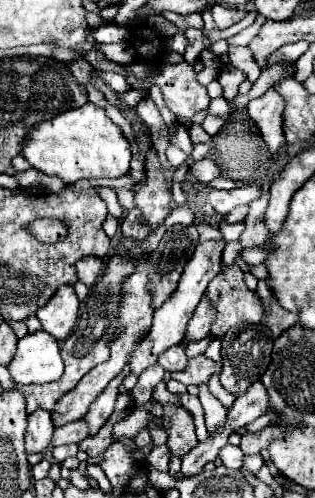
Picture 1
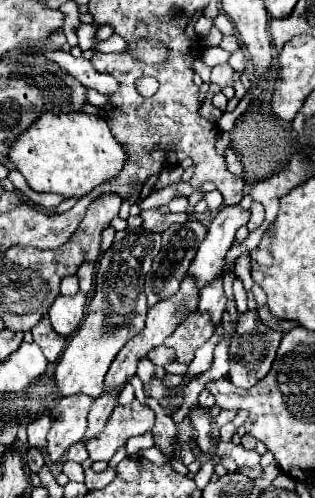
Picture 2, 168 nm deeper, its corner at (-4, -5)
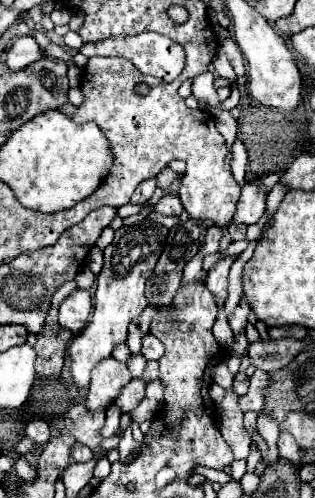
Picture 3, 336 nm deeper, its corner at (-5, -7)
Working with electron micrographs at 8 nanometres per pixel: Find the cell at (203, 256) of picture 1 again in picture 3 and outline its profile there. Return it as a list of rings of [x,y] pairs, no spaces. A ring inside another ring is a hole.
[[[250,181],[242,189],[234,223],[258,223],[260,217],[264,215],[264,209],[266,209],[266,193],[260,189],[258,181]]]

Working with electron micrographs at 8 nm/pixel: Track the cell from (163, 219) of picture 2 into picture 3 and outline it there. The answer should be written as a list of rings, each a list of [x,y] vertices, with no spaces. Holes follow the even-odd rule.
[[[164,195],[164,197],[158,201],[158,205],[154,207],[154,211],[162,213],[162,215],[180,215],[180,213],[184,211],[184,207],[182,207],[182,203],[180,203],[178,197],[174,197],[174,195]]]

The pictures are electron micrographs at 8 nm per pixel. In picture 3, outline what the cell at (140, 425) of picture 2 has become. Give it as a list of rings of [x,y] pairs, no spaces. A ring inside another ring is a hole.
[[[82,405],[72,407],[66,413],[66,425],[72,435],[86,447],[90,447],[96,455],[96,461],[104,459],[108,453],[102,449],[102,427],[104,427],[104,411],[88,411]]]

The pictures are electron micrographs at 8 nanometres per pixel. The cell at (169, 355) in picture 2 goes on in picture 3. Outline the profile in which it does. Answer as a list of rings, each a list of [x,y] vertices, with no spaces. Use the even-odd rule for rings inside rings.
[[[146,335],[142,339],[142,355],[148,359],[148,361],[158,361],[162,355],[164,355],[164,345],[154,337],[154,335]]]

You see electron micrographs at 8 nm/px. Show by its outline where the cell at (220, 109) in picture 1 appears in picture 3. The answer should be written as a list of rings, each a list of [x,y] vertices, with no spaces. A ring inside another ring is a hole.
[[[236,84],[230,86],[231,94],[228,99],[221,101],[215,108],[209,108],[209,111],[212,115],[216,115],[218,111],[224,109],[227,111],[235,108],[240,102],[240,92]]]

